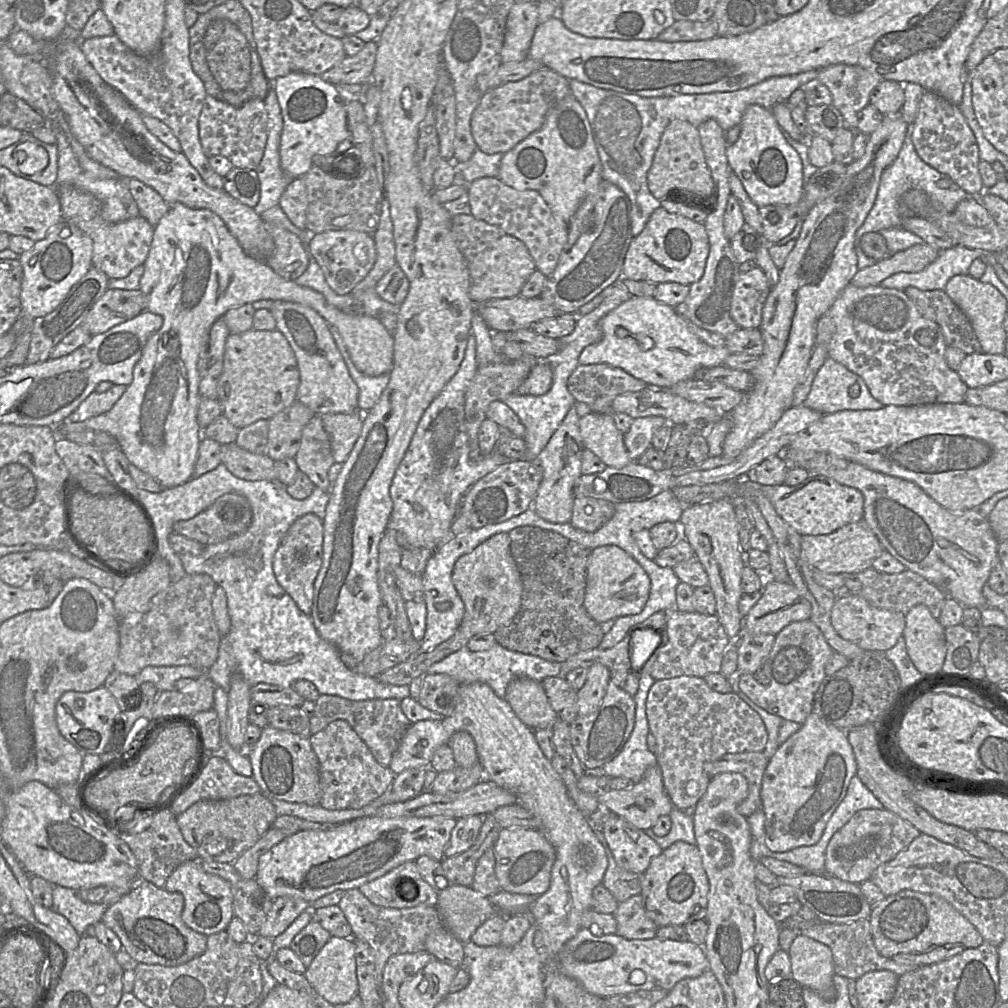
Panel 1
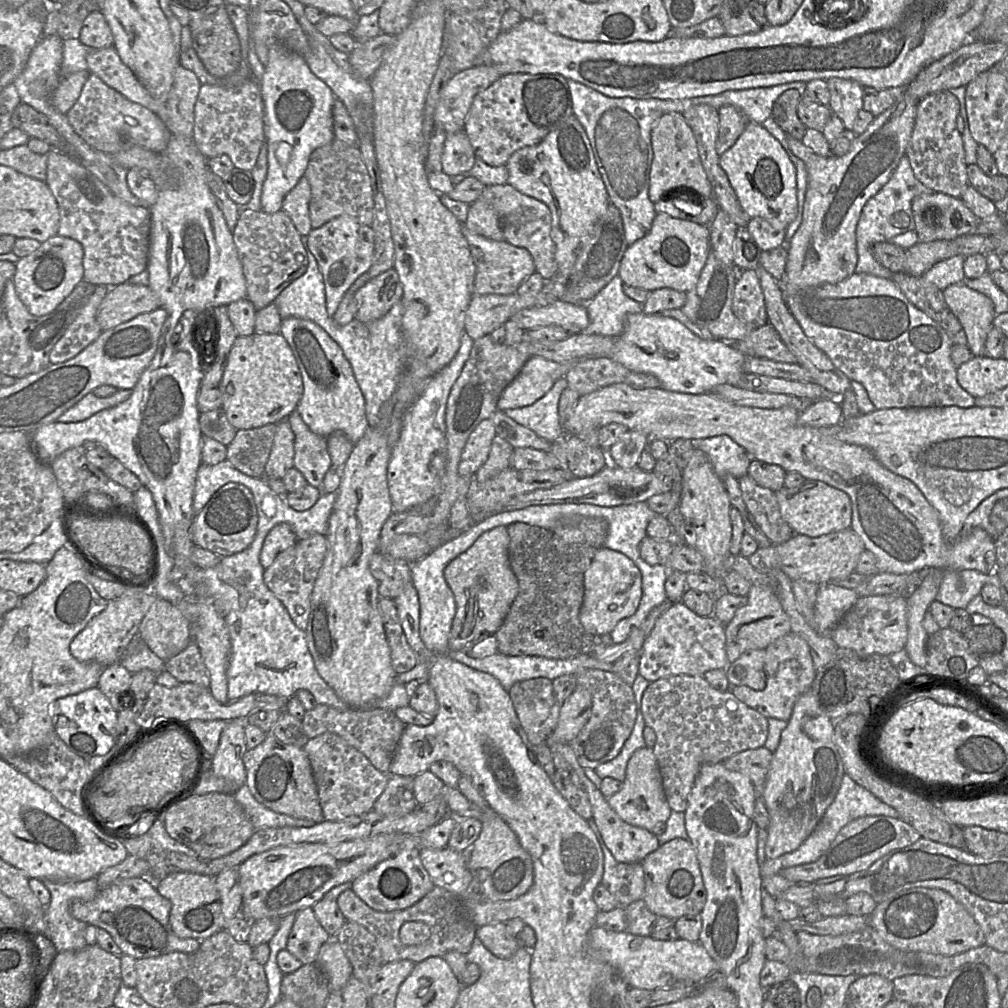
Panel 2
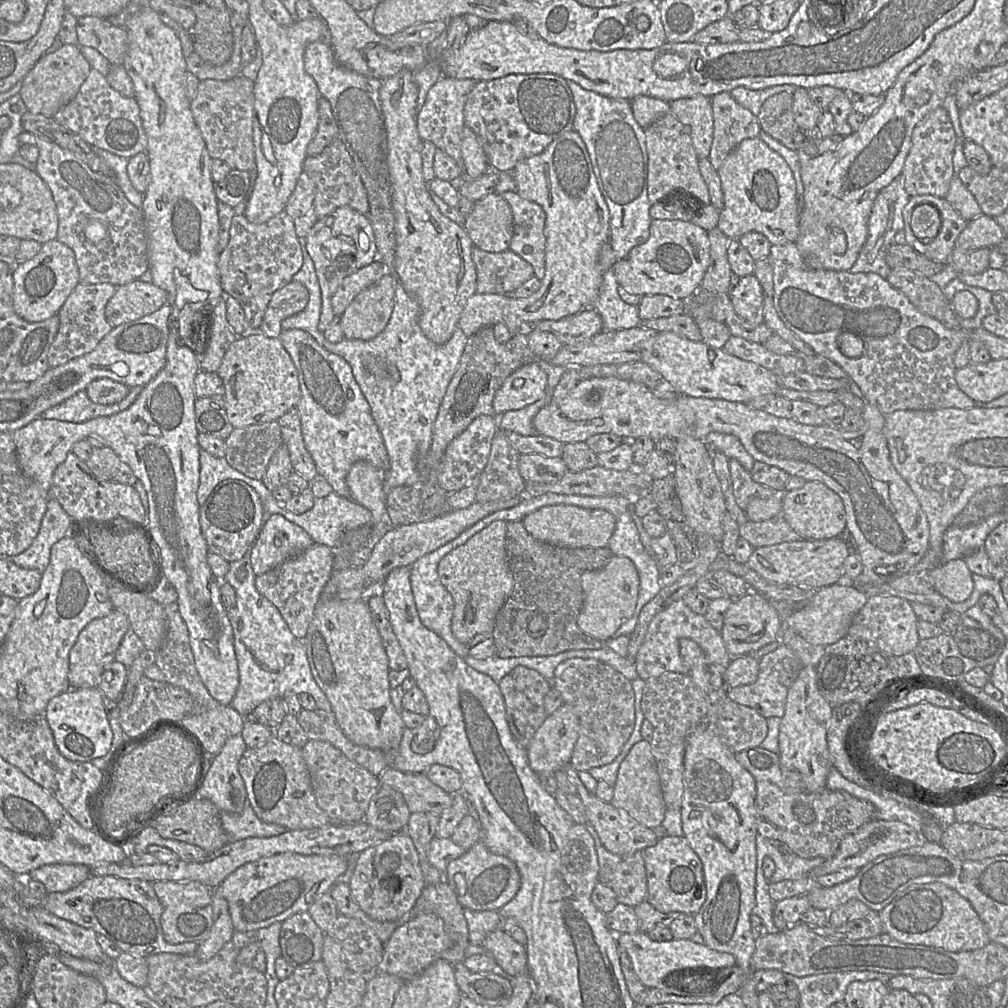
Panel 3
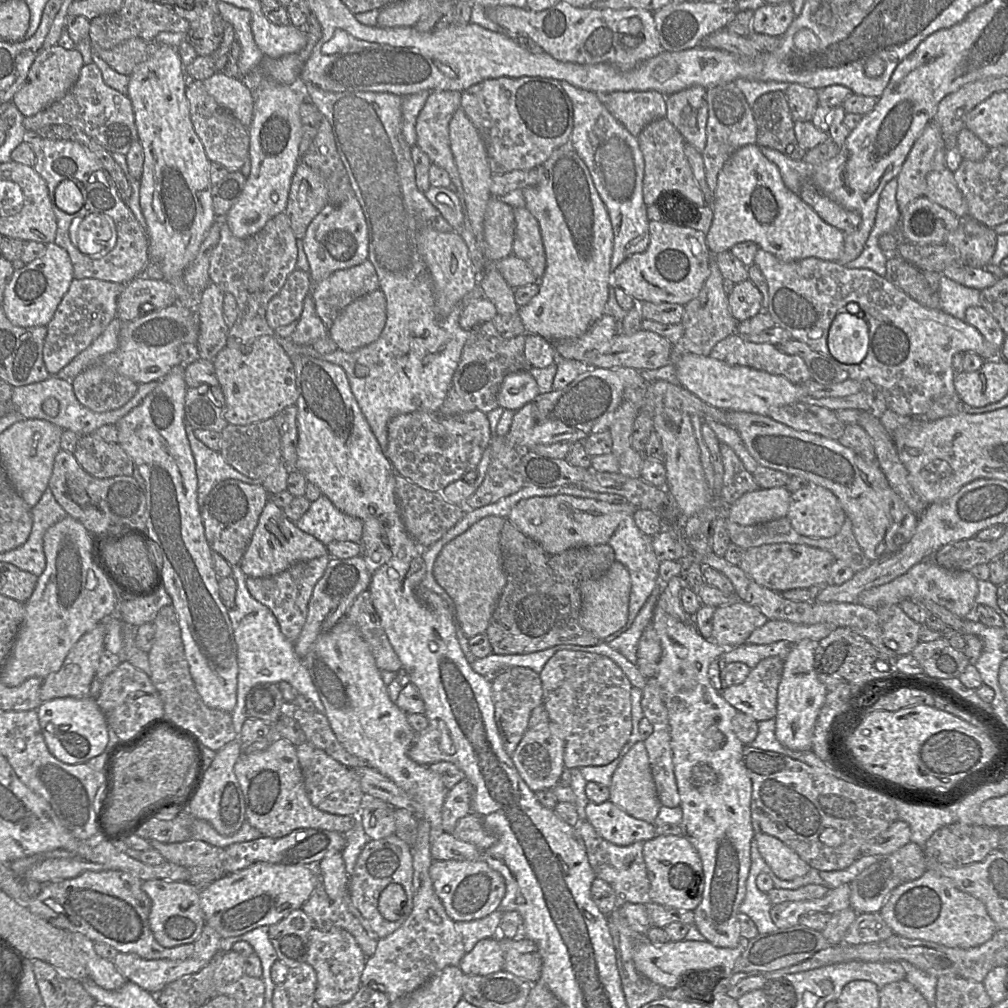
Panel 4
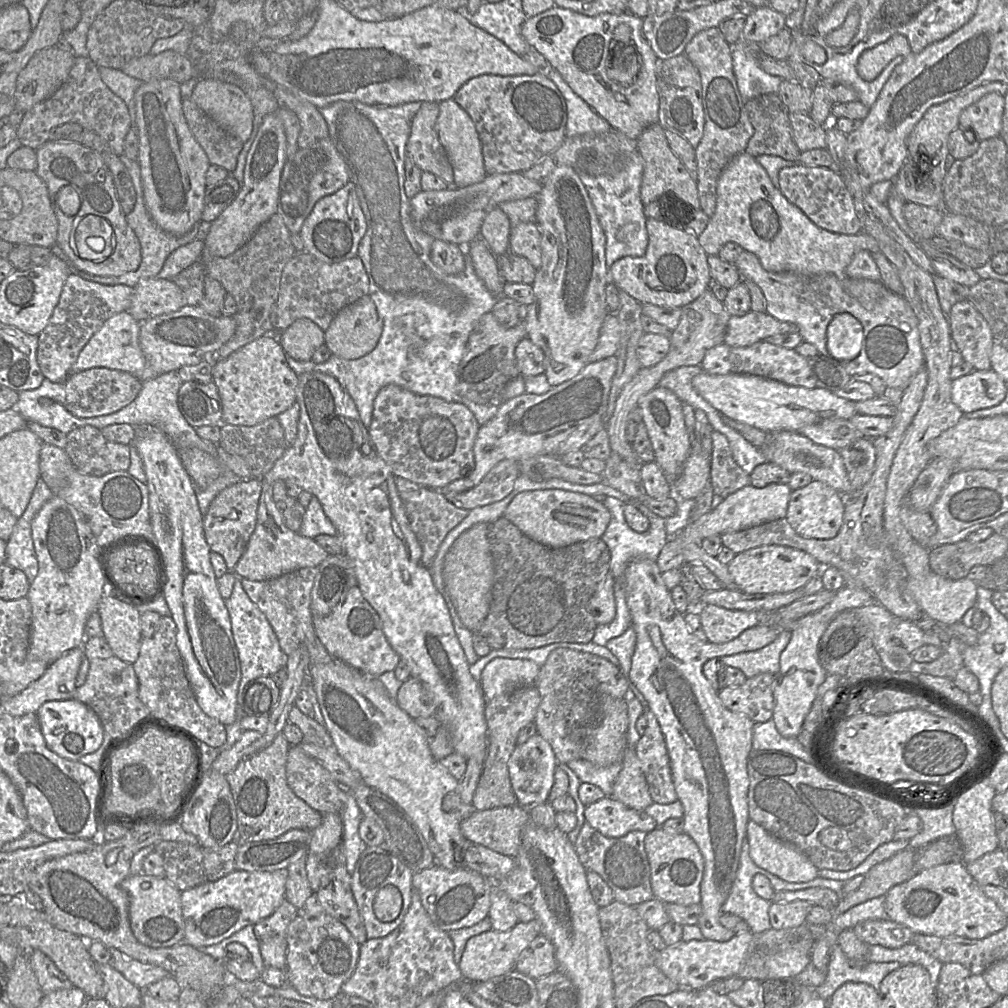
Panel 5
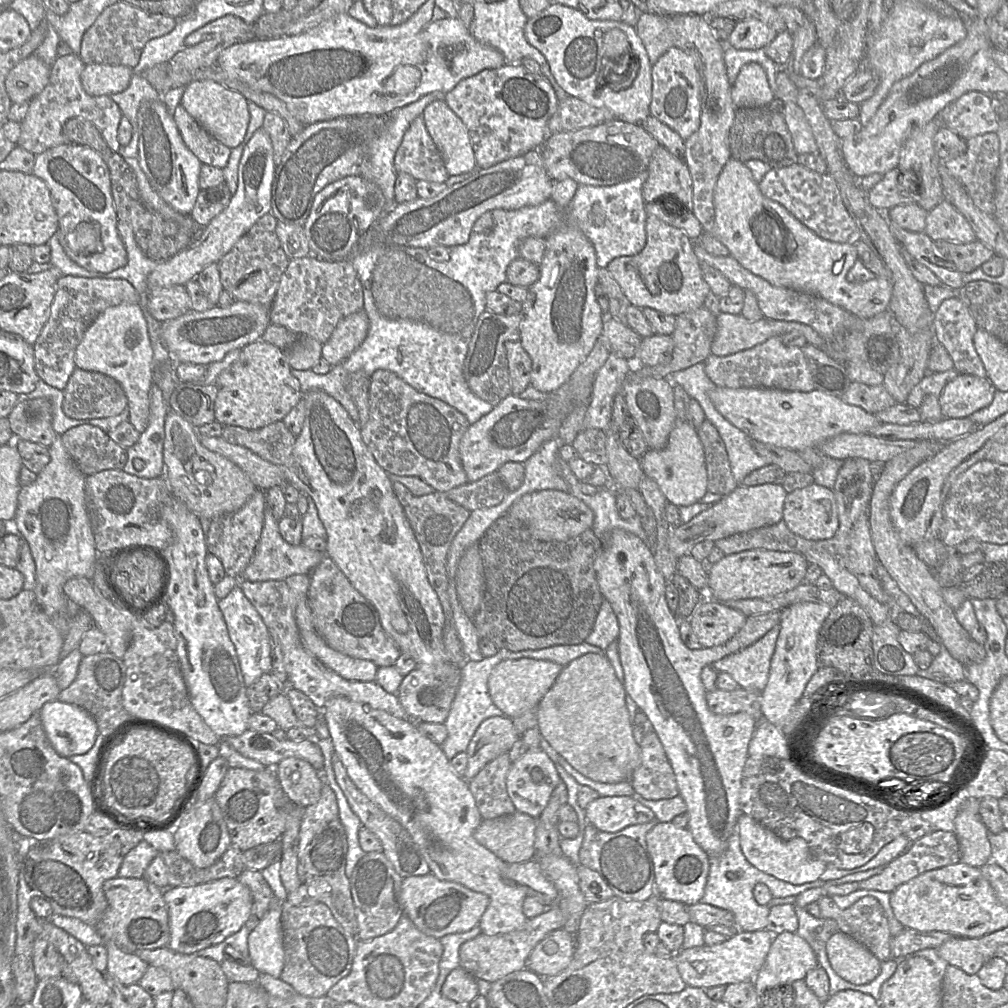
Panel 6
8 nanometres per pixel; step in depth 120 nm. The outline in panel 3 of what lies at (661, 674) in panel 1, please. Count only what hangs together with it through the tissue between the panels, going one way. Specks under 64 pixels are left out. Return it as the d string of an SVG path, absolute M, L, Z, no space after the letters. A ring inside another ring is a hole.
M679 599L657 613L651 620L634 658L638 676L645 681L666 672L688 674L689 666L680 654L679 640L681 638L690 638L700 646L707 665L719 664L727 667L733 658L727 652L721 633L713 628L703 615L692 611L683 599Z

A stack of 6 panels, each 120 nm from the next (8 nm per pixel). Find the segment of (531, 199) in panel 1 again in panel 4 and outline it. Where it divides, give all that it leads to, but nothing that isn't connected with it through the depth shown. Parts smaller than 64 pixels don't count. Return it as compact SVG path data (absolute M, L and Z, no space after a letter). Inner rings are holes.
M526 207L514 208L514 219L512 254L524 260L539 281L546 268L539 223Z

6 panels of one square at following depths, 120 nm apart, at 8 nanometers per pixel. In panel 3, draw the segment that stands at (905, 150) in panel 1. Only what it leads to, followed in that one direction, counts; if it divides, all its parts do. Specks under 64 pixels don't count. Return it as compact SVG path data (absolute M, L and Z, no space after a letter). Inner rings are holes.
M900 174L877 194L868 220L868 236L855 264L849 270L851 273L872 272L887 278L891 269L886 263L886 252L893 244L897 232L904 229L903 209L910 196L905 190L904 177Z

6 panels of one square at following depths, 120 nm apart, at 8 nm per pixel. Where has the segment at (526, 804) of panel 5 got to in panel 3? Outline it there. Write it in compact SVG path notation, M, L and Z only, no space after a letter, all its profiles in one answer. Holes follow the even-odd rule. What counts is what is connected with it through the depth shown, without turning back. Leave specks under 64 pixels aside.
M562 704L548 715L526 747L529 766L537 774L554 774L569 765L579 736L579 719Z

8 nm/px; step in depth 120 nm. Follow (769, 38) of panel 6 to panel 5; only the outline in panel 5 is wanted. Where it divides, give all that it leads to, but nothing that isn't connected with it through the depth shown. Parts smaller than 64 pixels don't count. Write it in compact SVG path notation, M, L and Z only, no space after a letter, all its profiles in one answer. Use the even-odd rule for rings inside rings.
M770 6L754 9L745 18L741 41L759 44L787 26L787 17Z

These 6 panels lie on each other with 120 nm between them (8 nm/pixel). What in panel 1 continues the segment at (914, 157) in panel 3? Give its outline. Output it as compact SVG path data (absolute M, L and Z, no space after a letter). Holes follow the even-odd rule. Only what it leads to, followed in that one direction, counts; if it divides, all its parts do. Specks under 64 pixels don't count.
M925 91L919 103L917 116L913 123L909 125L915 150L926 164L948 176L969 196L980 196L983 194L985 189L978 169L980 162L978 144L962 111L957 105L952 104L935 92Z

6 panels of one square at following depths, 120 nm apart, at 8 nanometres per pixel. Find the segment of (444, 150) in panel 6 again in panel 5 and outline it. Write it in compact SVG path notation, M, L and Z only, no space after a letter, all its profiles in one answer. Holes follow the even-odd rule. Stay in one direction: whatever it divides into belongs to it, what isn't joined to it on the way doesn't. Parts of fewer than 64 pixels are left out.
M453 98L439 103L439 115L436 130L441 145L451 163L456 187L463 188L484 180L487 173L484 168L481 142L470 116Z

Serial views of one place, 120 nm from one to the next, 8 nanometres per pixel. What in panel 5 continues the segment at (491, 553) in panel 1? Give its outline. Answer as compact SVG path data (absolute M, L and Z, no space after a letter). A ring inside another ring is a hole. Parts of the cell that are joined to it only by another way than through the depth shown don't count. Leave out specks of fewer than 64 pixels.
M478 523L464 531L451 545L444 558L443 580L461 623L475 632L488 614L494 567L487 539L487 523Z

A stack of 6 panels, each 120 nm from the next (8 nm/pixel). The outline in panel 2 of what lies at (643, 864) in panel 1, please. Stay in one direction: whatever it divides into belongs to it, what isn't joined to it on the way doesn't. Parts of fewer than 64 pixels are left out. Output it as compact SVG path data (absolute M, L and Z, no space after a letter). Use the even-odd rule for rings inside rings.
M556 743L550 746L554 756L560 755L566 762L576 771L579 776L580 785L587 793L592 807L592 820L597 825L601 836L612 853L613 857L622 863L642 862L643 859L651 852L655 851L660 843L652 831L642 827L638 827L625 822L607 803L607 798L601 793L599 788L595 786L584 774L584 769L578 764L574 751L570 744Z

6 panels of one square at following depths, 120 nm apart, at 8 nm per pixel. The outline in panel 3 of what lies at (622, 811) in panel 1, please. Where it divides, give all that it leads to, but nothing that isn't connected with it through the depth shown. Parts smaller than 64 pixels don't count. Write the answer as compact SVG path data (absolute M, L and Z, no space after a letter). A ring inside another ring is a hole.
M641 739L635 743L621 762L610 803L648 828L662 824L667 807L663 800L659 776L651 745Z

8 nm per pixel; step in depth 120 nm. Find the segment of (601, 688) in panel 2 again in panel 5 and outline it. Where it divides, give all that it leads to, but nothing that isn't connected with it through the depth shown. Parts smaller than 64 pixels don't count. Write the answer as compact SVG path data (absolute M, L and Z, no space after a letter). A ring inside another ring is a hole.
M557 648L540 667L535 686L540 695L534 719L537 733L551 745L558 764L567 764L581 759L585 736L599 723L612 702L627 699L630 682L618 666L605 658Z

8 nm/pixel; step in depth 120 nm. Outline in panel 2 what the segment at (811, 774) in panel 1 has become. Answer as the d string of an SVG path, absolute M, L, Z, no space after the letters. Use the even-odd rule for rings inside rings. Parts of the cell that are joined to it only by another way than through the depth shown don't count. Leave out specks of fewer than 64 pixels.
M811 689L795 702L787 727L773 753L764 788L769 813L767 859L796 850L814 831L841 786L845 774L839 750L834 742L834 720L819 705Z

